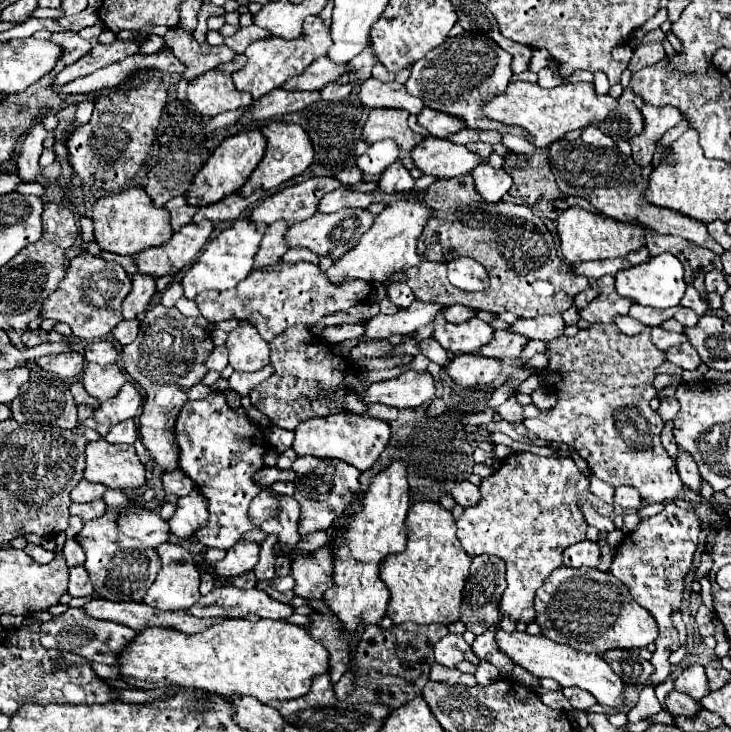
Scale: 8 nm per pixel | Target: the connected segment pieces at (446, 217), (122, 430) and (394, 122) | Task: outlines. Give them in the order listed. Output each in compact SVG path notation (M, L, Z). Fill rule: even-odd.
M470 174L438 180L424 192L426 206L434 206L436 214L426 224L420 240L418 252L424 256L424 250L430 244L440 244L444 260L432 262L422 258L418 268L408 268L390 278L406 282L418 300L440 302L442 306L464 304L476 310L490 312L514 312L522 318L536 318L542 314L562 314L574 302L574 296L588 288L588 280L576 276L572 266L562 262L558 256L554 238L546 224L528 208L514 202L496 202L490 204L480 200L482 196L474 188ZM458 256L468 256L478 260L488 276L490 286L482 292L466 292L450 284L446 276L446 266Z
M134 420L120 422L112 426L110 432L106 434L106 442L110 444L134 444L136 438L138 438L138 426L134 424Z
M374 108L364 124L364 140L368 144L374 144L384 138L392 138L400 146L400 160L402 164L412 170L414 160L410 158L410 152L418 142L424 140L424 136L416 134L408 126L408 116L406 110L390 110L390 108Z

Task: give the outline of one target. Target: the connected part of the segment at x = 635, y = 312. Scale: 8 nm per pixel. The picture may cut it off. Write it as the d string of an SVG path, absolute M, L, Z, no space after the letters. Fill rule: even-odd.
M634 304L628 312L632 318L648 324L648 326L660 326L664 324L666 320L670 320L674 316L674 308L670 310L654 310L654 308L648 308L648 306L642 306L642 304Z

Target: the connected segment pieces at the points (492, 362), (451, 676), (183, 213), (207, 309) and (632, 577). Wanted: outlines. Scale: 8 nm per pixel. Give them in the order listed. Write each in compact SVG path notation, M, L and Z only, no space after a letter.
M460 354L450 360L448 374L454 382L464 386L486 386L502 372L502 362L482 354Z
M438 664L432 666L430 680L444 682L444 684L466 684L466 686L474 686L476 684L474 674L464 674L458 668L446 668L446 666L438 666Z
M184 196L172 198L172 200L166 204L166 208L168 208L170 214L172 214L172 220L170 220L170 222L172 222L172 228L174 228L174 230L186 226L186 224L192 220L192 216L196 214L196 210L198 210L196 206L190 206Z
M276 262L274 266L264 266L262 270L250 272L250 276L230 288L230 290L210 290L206 294L198 294L194 300L200 308L202 316L208 318L208 322L216 324L220 320L248 320L252 322L260 336L270 342L276 338L282 330L294 324L316 324L318 320L332 316L336 312L346 312L348 308L362 304L370 298L372 284L368 282L340 282L334 284L330 278L326 278L324 270L320 270L318 264L312 262Z
M666 502L664 510L642 518L638 528L624 536L614 552L614 562L610 566L610 574L614 574L622 584L628 586L632 598L644 606L658 622L660 636L656 638L656 650L652 654L652 666L656 668L650 676L650 682L664 682L670 674L668 656L672 650L680 648L678 632L672 626L670 614L674 608L680 608L682 590L684 590L684 576L692 566L692 554L698 544L700 534L700 518L686 508L676 506L674 502Z

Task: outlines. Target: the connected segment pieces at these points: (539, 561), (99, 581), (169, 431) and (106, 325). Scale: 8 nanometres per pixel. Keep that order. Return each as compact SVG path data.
M516 452L502 460L500 468L482 480L480 502L464 510L458 526L458 538L468 556L494 554L506 562L506 590L500 602L500 616L516 624L530 624L536 618L534 594L554 568L560 566L564 548L586 540L586 520L578 508L578 498L592 500L602 516L612 514L612 504L600 502L590 494L588 478L578 470L570 456L542 458L532 452Z
M106 508L102 518L86 522L84 528L78 532L78 542L82 544L86 554L84 568L88 570L94 592L100 598L114 602L140 602L146 596L160 570L160 558L154 548L142 548L138 540L126 538L118 532L116 510Z
M160 304L144 314L136 340L122 348L122 362L126 372L144 390L144 410L140 414L142 444L148 452L148 458L164 472L178 468L174 422L180 408L188 400L188 390L200 383L208 372L204 362L212 348L214 344L210 332L196 326L194 318L184 316L178 308L166 308Z
M82 250L70 260L70 266L66 268L66 276L60 282L58 290L46 298L42 316L66 322L72 328L72 334L78 338L100 340L102 336L108 336L122 320L122 300L126 298L130 288L130 276L126 274L126 270L122 270L122 266L96 258Z

